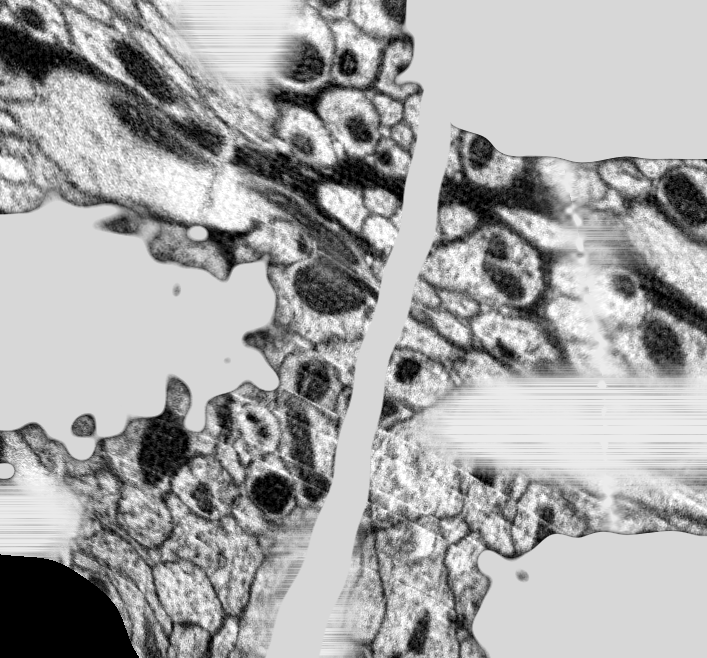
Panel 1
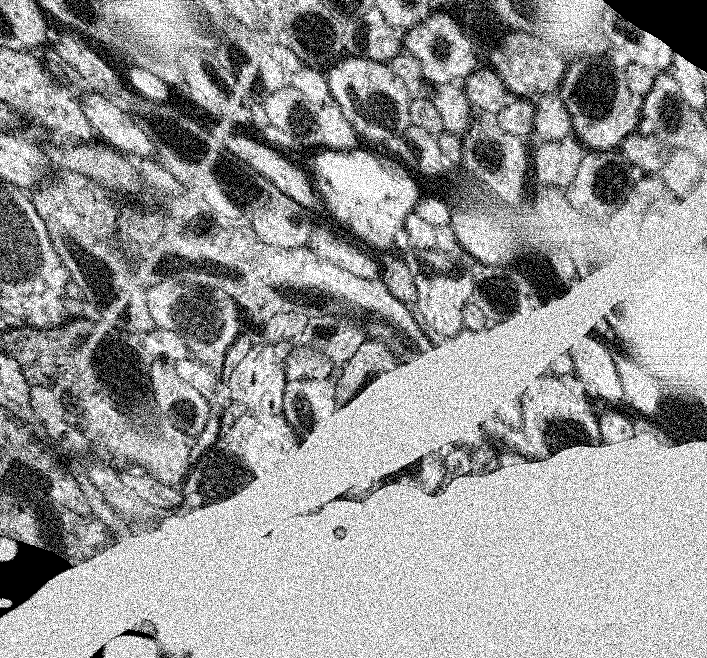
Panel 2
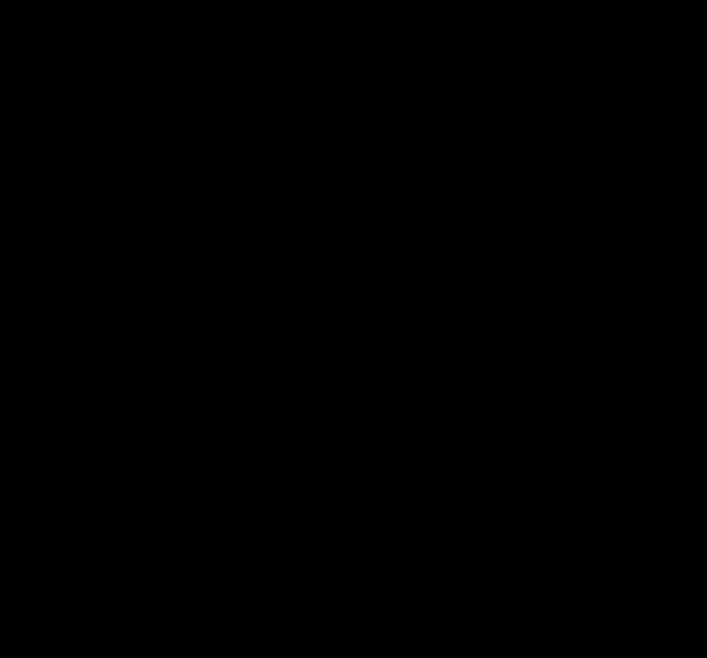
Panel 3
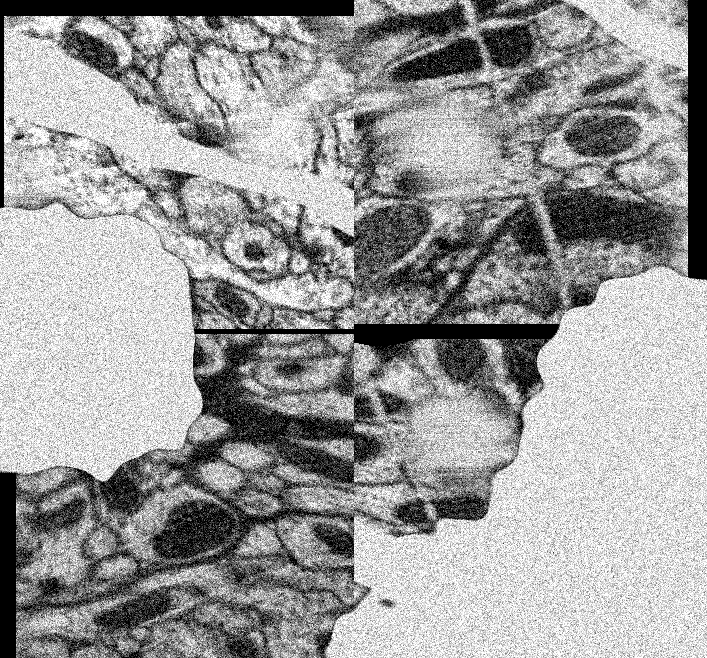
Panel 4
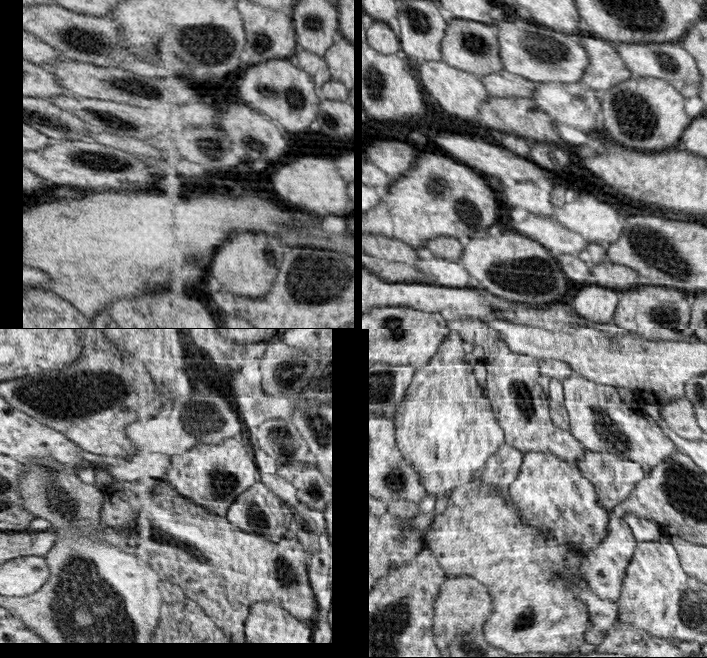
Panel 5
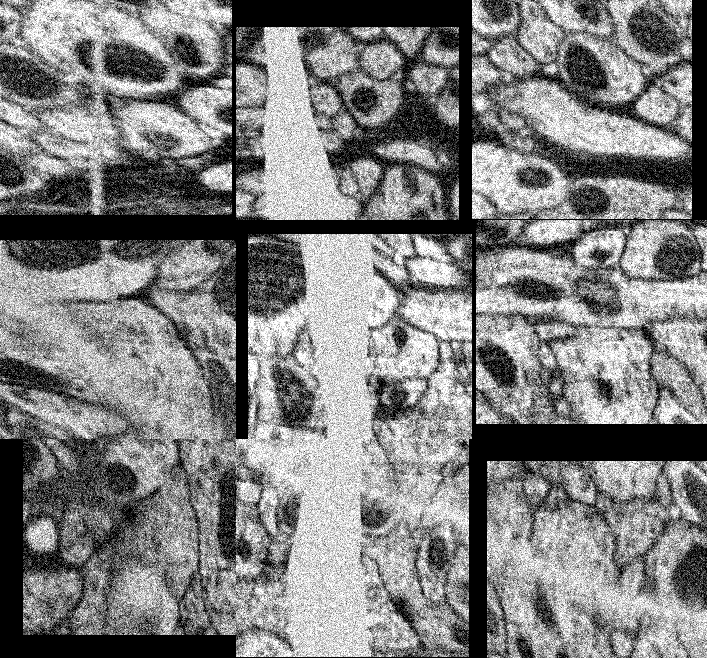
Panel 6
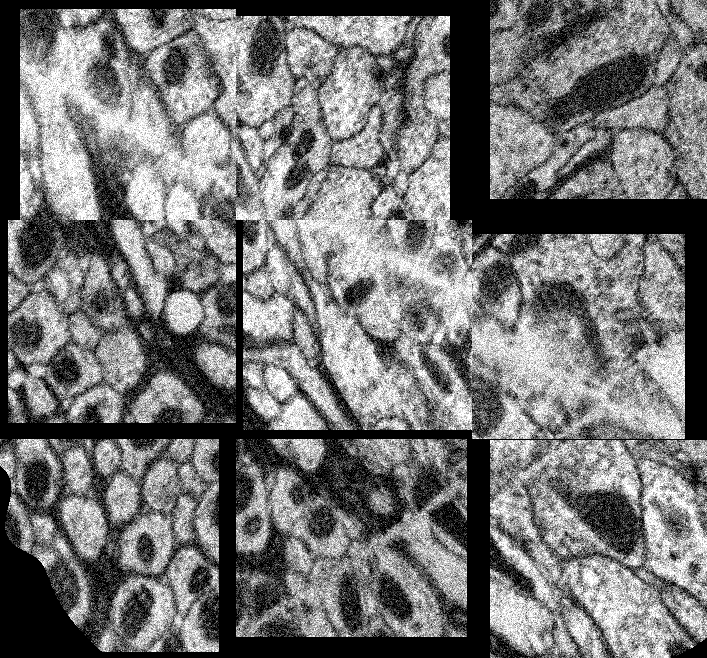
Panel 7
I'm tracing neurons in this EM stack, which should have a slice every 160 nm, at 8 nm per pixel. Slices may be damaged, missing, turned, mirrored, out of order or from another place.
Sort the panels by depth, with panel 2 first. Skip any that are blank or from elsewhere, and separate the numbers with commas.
2, 4, 7, 5, 1, 6

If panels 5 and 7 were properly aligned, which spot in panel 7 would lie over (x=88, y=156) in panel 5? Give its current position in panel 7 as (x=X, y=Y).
(x=404, y=621)

